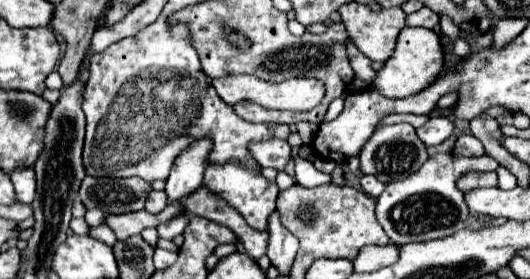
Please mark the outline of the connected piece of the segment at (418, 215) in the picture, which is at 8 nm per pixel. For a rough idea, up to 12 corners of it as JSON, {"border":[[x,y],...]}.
{"border":[[431,156],[377,198],[391,244],[465,228],[457,180],[497,170],[483,156]]}

